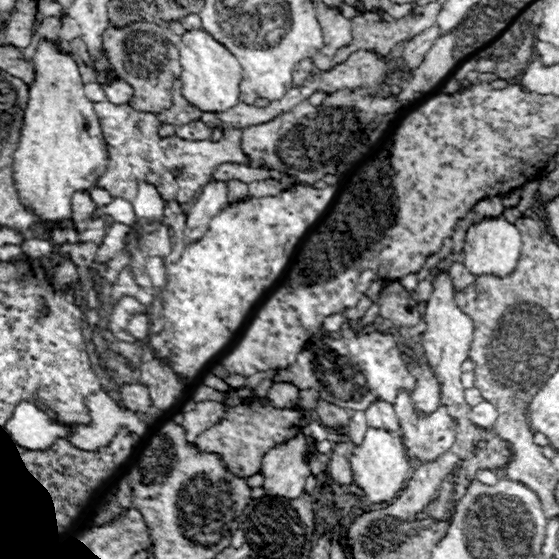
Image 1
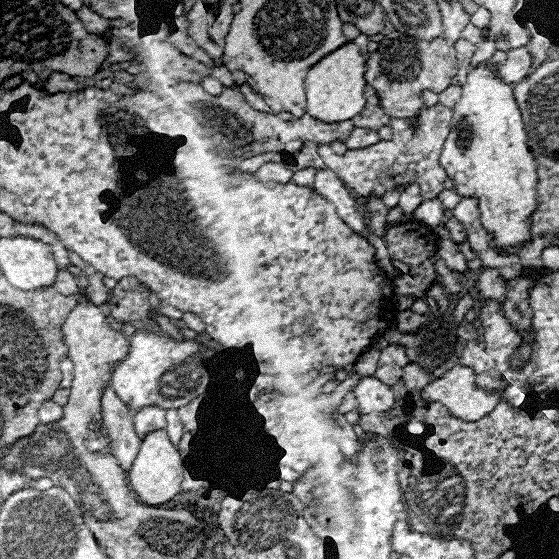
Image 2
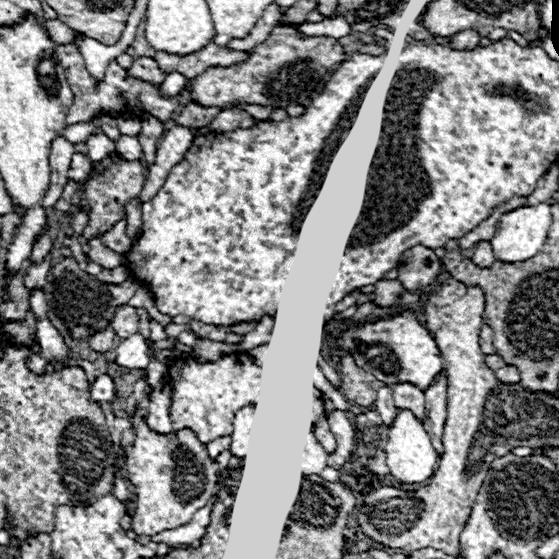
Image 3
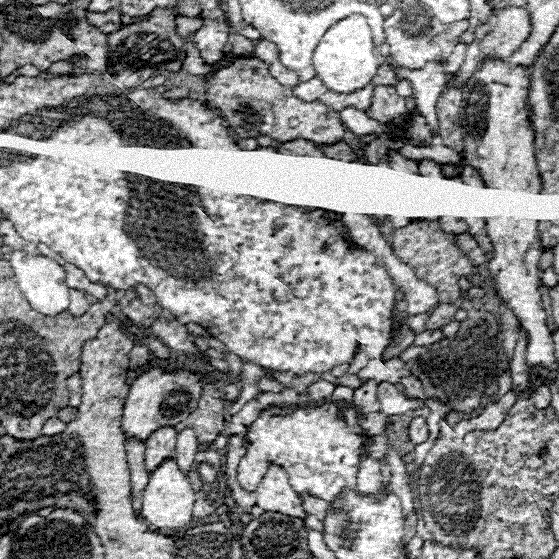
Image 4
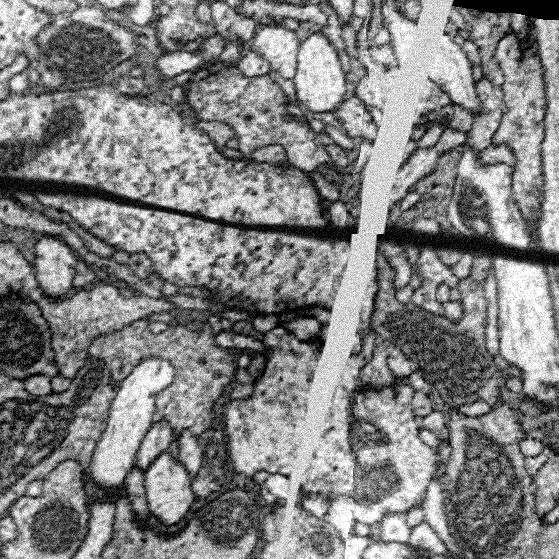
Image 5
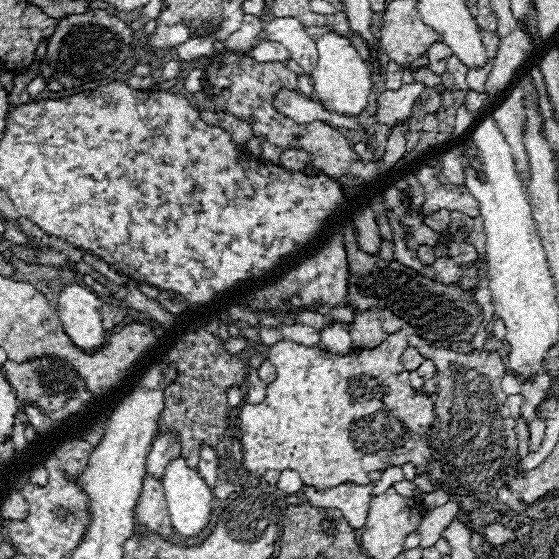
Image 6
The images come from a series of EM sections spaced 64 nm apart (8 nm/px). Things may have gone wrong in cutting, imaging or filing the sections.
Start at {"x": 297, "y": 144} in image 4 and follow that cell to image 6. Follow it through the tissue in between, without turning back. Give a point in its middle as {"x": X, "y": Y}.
{"x": 293, "y": 160}

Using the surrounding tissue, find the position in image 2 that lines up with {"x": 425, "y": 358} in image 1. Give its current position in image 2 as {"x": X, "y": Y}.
{"x": 106, "y": 355}

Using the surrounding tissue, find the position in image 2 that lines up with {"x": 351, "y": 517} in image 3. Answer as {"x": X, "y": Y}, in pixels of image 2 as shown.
{"x": 225, "y": 537}

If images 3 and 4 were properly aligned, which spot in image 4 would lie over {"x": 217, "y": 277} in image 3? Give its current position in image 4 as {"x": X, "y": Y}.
{"x": 298, "y": 329}

